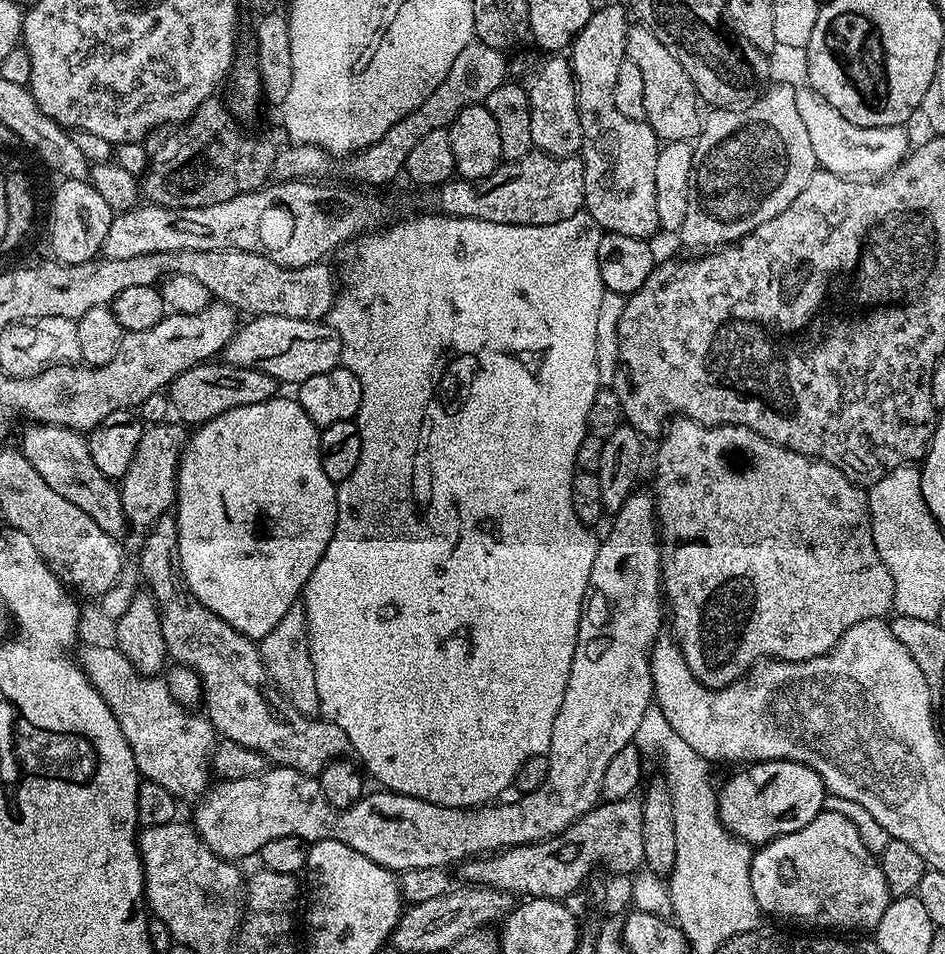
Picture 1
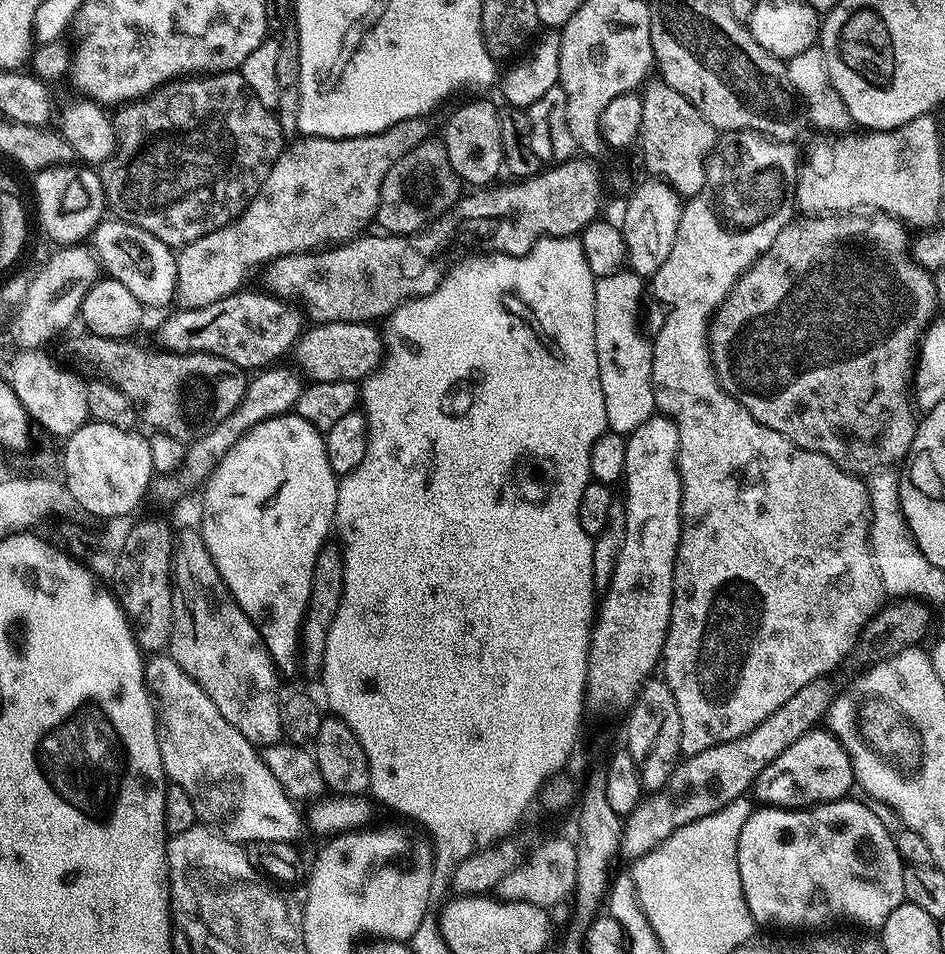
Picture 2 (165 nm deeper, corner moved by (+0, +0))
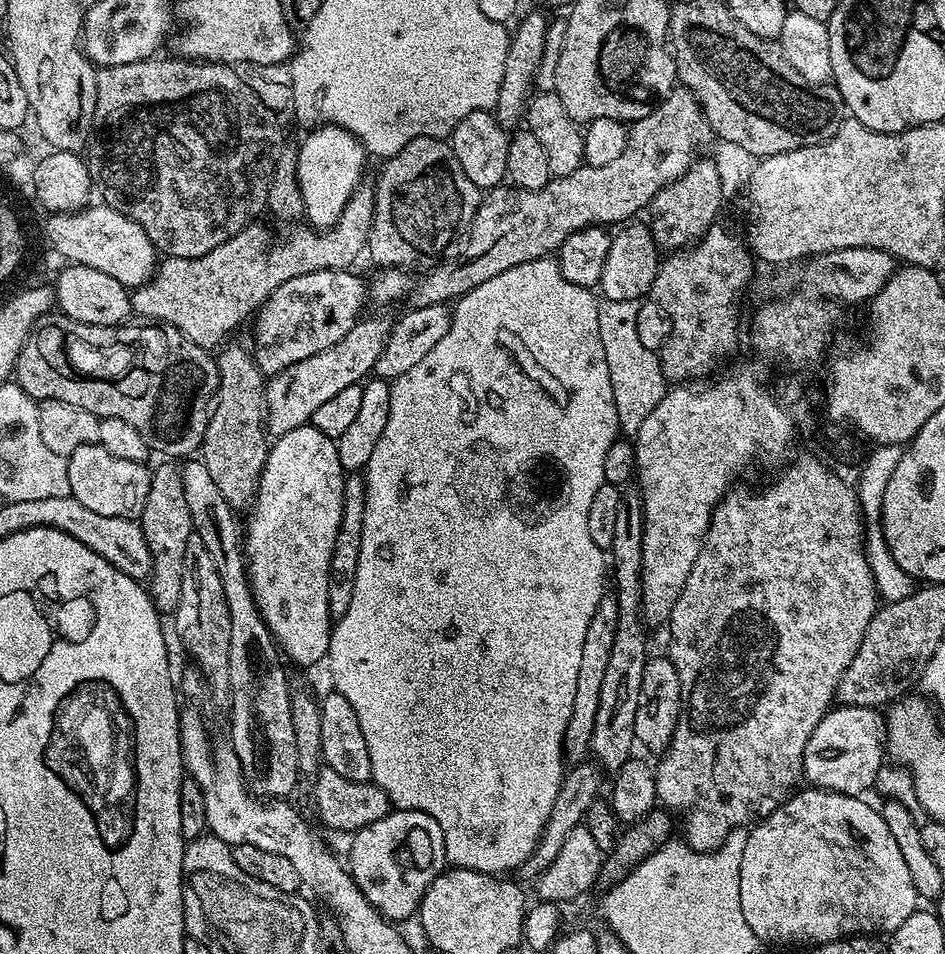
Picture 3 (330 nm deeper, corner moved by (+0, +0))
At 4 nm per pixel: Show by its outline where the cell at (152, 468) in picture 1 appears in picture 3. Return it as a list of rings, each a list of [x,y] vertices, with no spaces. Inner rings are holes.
[[[365,315],[350,330],[350,334],[336,342],[334,346],[326,350],[319,351],[318,354],[312,354],[304,358],[301,362],[296,362],[283,371],[271,375],[265,383],[264,405],[265,405],[265,427],[267,433],[273,437],[284,436],[290,430],[307,425],[318,407],[329,398],[334,398],[339,391],[344,390],[346,386],[361,383],[376,367],[379,354],[384,349],[385,342],[388,340],[388,333],[392,331],[393,321],[387,320],[384,316]]]

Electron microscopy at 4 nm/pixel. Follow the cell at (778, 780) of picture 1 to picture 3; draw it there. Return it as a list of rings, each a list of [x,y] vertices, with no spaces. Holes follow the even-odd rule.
[[[847,706],[833,707],[814,726],[814,734],[810,734],[810,742],[806,742],[804,751],[804,765],[802,776],[811,787],[821,789],[826,792],[840,792],[844,796],[865,795],[864,791],[871,789],[875,782],[881,765],[886,760],[886,748],[882,743],[882,716],[874,708],[850,708]]]

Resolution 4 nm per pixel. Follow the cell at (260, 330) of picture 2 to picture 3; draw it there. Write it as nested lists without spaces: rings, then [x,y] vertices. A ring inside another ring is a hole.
[[[342,268],[330,270],[314,270],[310,274],[302,274],[298,278],[290,278],[290,282],[282,282],[272,292],[268,293],[263,304],[259,305],[255,313],[256,320],[256,350],[254,357],[257,366],[264,374],[275,374],[294,366],[296,362],[308,358],[312,354],[326,350],[340,342],[346,334],[361,319],[360,303],[366,300],[366,284],[355,276],[355,271]]]

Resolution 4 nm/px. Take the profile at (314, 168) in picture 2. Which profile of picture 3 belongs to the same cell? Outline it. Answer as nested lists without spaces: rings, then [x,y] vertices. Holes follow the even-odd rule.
[[[362,182],[352,192],[332,227],[313,230],[303,226],[290,233],[281,244],[274,245],[272,252],[268,252],[267,230],[260,222],[253,222],[234,238],[222,242],[222,246],[210,250],[210,254],[198,258],[169,256],[161,259],[148,283],[131,293],[132,312],[140,315],[137,317],[174,326],[196,345],[215,349],[225,341],[224,335],[238,327],[248,315],[249,319],[268,293],[282,286],[282,282],[290,282],[290,278],[314,270],[351,269],[356,255],[359,252],[361,255],[368,247],[375,205],[375,187]]]

